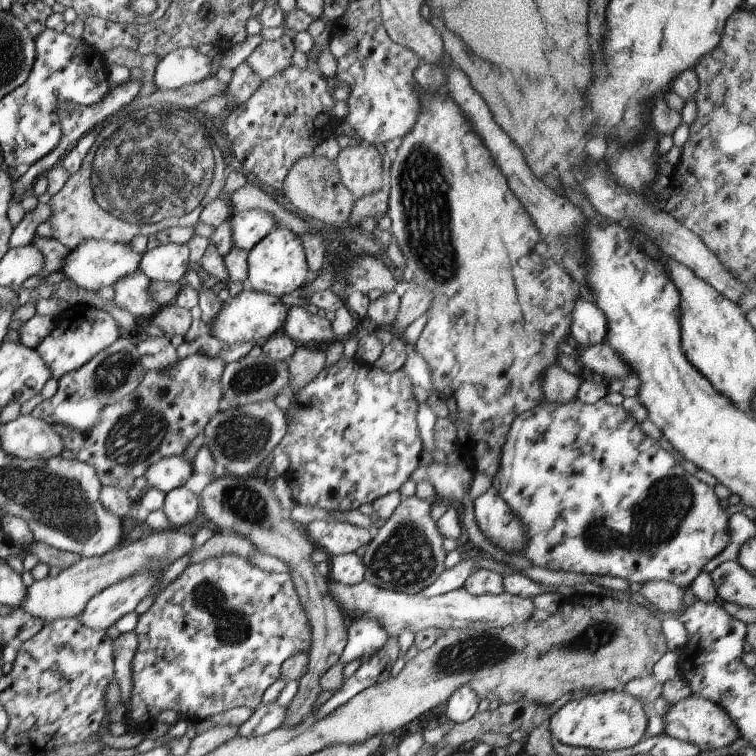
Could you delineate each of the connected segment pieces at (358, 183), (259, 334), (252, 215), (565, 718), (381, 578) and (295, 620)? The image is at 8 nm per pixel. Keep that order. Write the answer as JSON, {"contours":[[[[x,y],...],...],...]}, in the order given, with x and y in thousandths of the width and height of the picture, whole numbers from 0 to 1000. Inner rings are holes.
{"contours":[[[[478,188],[458,193],[450,197],[442,216],[451,243],[467,257],[468,263],[504,251],[508,239],[504,205],[493,192]]],[[[324,378],[313,392],[303,393],[292,401],[290,415],[284,418],[284,423],[279,423],[279,431],[275,435],[267,433],[267,437],[272,437],[278,444],[295,454],[296,459],[311,452],[340,452],[341,447],[356,447],[374,437],[380,409],[369,393]]],[[[335,276],[324,280],[307,280],[303,291],[308,328],[327,333],[343,320],[361,299],[365,299],[356,280]]],[[[824,913],[775,918],[742,934],[726,950],[726,968],[742,984],[782,992],[816,992],[843,984],[853,971],[856,950],[851,931]]],[[[549,655],[530,657],[509,692],[492,702],[485,725],[476,738],[483,750],[480,765],[488,772],[546,787],[575,770],[587,753],[590,730],[583,708],[567,683],[573,665]]],[[[310,733],[275,738],[261,746],[247,747],[237,762],[210,782],[200,802],[183,815],[177,835],[179,841],[181,841],[181,857],[179,868],[173,873],[173,915],[171,915],[171,929],[167,930],[168,944],[163,956],[168,967],[181,970],[184,966],[188,971],[205,955],[210,943],[218,939],[229,939],[234,942],[238,950],[261,955],[282,944],[313,937],[313,934],[327,934],[332,939],[337,938],[344,931],[348,915],[366,897],[370,897],[372,877],[382,868],[393,865],[393,862],[407,861],[409,849],[411,849],[409,823],[406,823],[406,815],[398,804],[393,783],[388,778],[385,761],[380,757],[362,758],[343,754],[325,737]]]]}

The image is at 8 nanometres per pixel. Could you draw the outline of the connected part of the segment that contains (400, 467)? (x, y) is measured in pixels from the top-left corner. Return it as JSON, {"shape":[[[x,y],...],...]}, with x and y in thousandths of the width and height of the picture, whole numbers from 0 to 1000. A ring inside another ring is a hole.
{"shape":[[[451,472],[435,488],[427,485],[417,499],[417,532],[414,504],[386,521],[385,529],[398,534],[385,532],[377,542],[380,563],[366,597],[373,597],[382,606],[382,616],[373,630],[393,668],[419,669],[435,677],[462,676],[475,672],[478,667],[492,667],[497,659],[525,649],[533,638],[541,635],[553,618],[558,595],[549,561],[553,532],[544,519],[544,511],[544,503],[529,487],[507,492],[468,475]]]}

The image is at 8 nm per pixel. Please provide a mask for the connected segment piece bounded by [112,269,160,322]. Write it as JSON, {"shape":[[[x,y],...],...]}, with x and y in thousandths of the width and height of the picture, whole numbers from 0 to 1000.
{"shape":[[[181,356],[149,376],[148,397],[156,407],[168,410],[183,426],[196,425],[212,407],[194,386],[197,374],[194,365]]]}

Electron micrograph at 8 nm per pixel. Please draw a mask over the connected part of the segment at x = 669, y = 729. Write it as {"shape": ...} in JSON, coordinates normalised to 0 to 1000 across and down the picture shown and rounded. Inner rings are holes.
{"shape":[[[913,919],[894,931],[885,933],[876,955],[876,968],[880,968],[882,974],[917,984],[926,993],[964,987],[978,975],[975,962],[964,946],[950,931],[922,919]]]}

